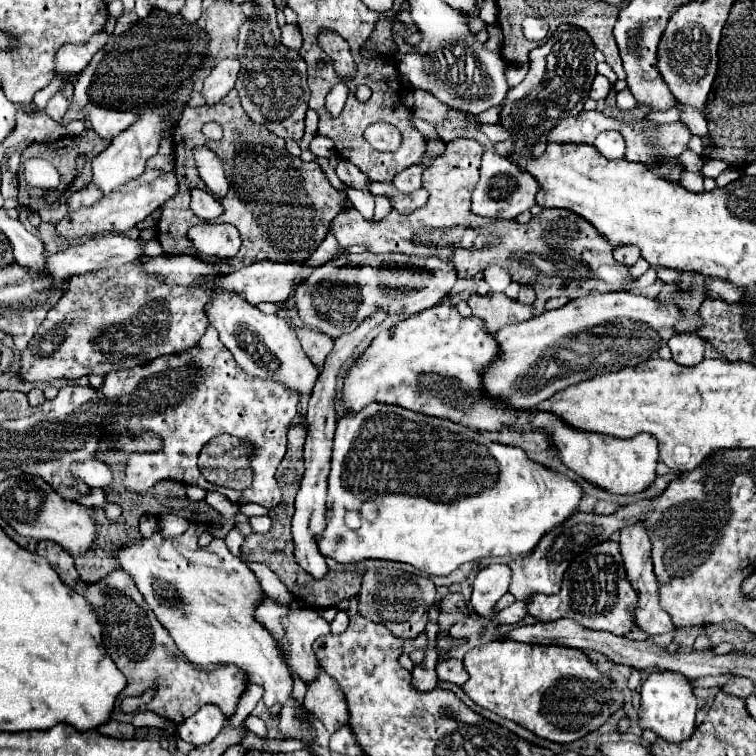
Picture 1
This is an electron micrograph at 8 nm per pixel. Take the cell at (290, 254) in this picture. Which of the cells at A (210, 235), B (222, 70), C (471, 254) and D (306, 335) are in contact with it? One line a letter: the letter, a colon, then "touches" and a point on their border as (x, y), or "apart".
A: touches (233, 225)
B: touches (222, 98)
C: touches (333, 218)
D: apart

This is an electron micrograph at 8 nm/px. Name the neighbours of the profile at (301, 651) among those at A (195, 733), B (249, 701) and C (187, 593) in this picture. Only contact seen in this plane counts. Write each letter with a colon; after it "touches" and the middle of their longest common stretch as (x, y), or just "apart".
A: apart
B: apart
C: touches (272, 638)

